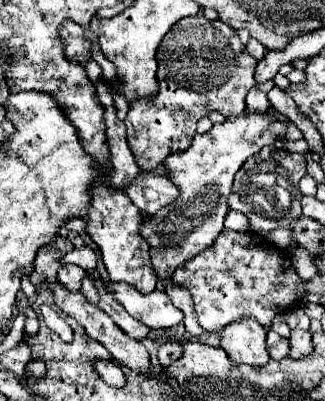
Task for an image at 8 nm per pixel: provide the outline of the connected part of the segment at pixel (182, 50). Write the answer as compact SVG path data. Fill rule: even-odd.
M189 16L189 18L179 20L159 44L157 62L159 62L157 80L161 86L157 96L135 100L129 106L129 112L125 118L127 144L131 146L131 152L135 154L135 162L139 162L139 166L143 166L143 170L147 172L155 170L163 162L163 158L167 158L169 154L183 152L191 146L199 118L207 116L209 112L219 112L225 118L239 116L245 108L247 92L255 86L253 72L257 66L257 60L245 50L243 42L239 40L237 30L223 24L221 20L211 22L205 16Z

